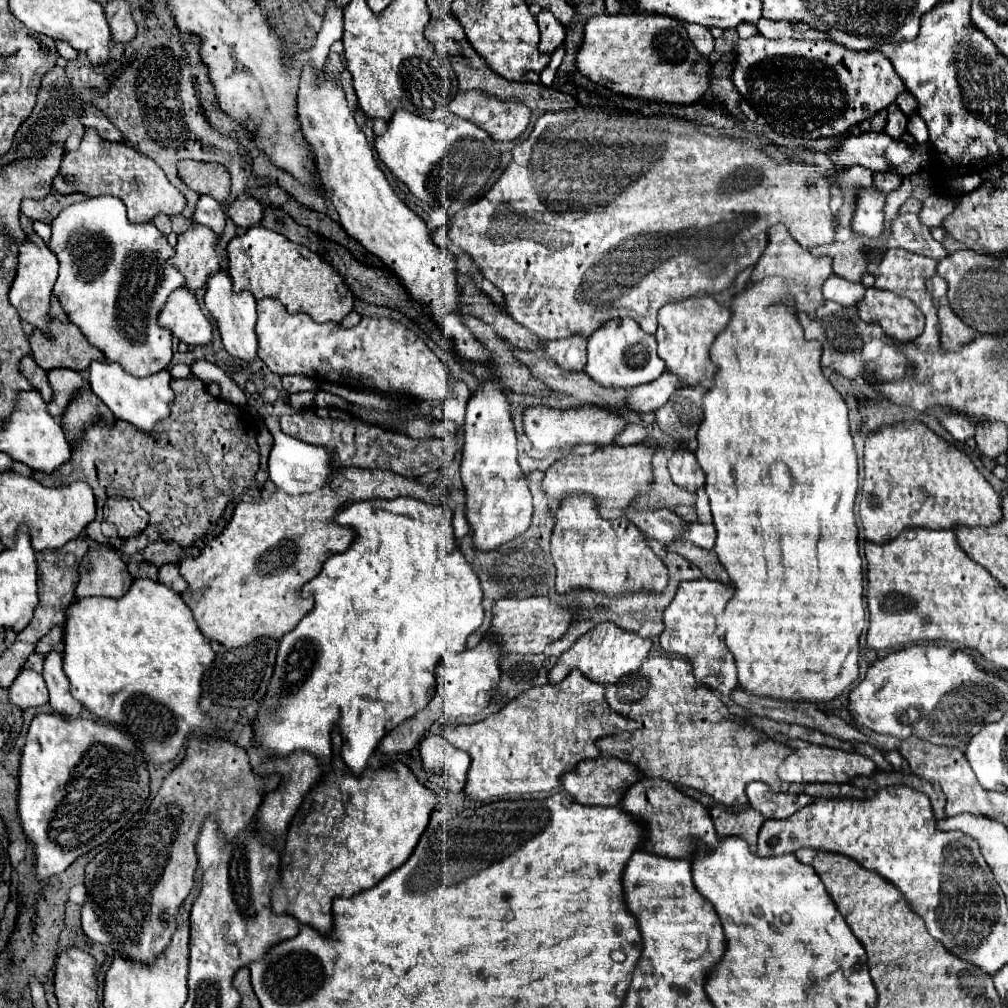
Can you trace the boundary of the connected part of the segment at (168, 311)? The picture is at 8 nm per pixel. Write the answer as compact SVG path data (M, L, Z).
M178 288L166 300L166 308L158 314L158 324L168 328L178 340L190 346L210 344L212 326L210 320L200 310L194 294L184 288Z

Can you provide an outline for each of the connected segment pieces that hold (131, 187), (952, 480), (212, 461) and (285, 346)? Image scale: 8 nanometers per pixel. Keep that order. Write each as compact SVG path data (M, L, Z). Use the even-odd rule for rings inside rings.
M86 130L78 150L66 152L60 172L56 174L52 188L60 194L82 192L86 196L116 196L128 208L128 220L134 224L150 222L154 214L180 214L186 206L186 198L168 182L166 174L154 160L140 154L136 148L122 142L102 140L96 130Z
M904 422L884 426L868 436L864 446L864 472L866 484L860 494L860 520L866 540L886 544L894 540L904 528L930 528L930 530L956 530L960 526L994 526L1002 520L1002 498L976 470L968 454L936 436L920 422Z
M194 374L182 378L182 380L172 380L170 382L176 400L172 404L170 416L162 422L162 436L150 444L150 434L142 434L140 430L134 430L124 420L114 420L112 424L96 422L84 428L84 436L72 444L72 458L58 466L54 472L32 472L32 478L38 480L44 486L68 486L74 480L86 482L94 494L96 494L96 506L98 506L98 516L94 522L86 526L88 538L92 538L98 544L108 544L114 546L120 554L134 556L142 552L148 544L160 542L160 540L174 540L182 548L192 546L198 538L202 538L212 524L222 516L226 504L234 500L240 494L250 494L254 498L260 496L260 490L254 482L254 476L260 468L260 454L258 454L258 444L256 444L256 434L258 434L258 420L240 406L228 404L224 400L218 400L208 394L206 384L198 380ZM118 496L118 498L128 498L136 500L150 516L150 522L144 532L140 532L134 538L122 540L122 538L106 538L100 530L102 524L102 508L108 498Z
M274 298L258 300L258 322L256 322L256 336L258 336L258 356L264 364L284 376L284 374L302 374L314 380L324 380L340 386L348 386L354 390L376 388L382 392L404 392L420 400L444 400L448 394L448 378L450 370L438 360L438 356L408 328L390 320L390 318L372 318L366 316L354 328L342 328L334 322L318 324L308 314L288 314L286 308Z

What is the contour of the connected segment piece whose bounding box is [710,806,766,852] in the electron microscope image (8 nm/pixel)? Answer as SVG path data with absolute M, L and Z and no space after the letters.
M714 806L710 810L710 816L712 816L712 822L714 822L720 838L738 836L748 842L752 852L756 852L756 838L758 838L760 826L766 820L758 810L746 808L742 812L726 812L726 810Z

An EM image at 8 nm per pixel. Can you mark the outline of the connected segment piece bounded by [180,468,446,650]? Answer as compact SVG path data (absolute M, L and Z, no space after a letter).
M342 468L316 492L290 496L276 490L268 500L240 502L222 534L210 540L198 558L184 558L180 566L180 574L188 582L182 598L194 612L200 632L228 650L242 648L258 638L280 640L314 606L310 598L300 598L302 586L320 572L328 560L326 554L344 552L354 540L352 530L332 522L342 500L392 500L398 494L440 504L446 490L440 486L428 490L414 478L402 478L386 470Z

